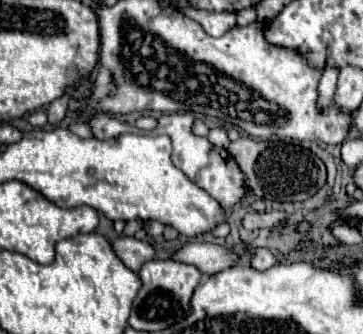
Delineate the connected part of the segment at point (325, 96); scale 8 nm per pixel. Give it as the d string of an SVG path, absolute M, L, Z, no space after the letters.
M326 67L326 69L324 69L322 81L320 81L320 85L318 85L318 89L320 89L320 97L322 97L322 101L318 101L318 105L322 105L322 109L330 103L330 99L332 99L334 93L336 93L338 73L340 73L340 71L338 71L336 67Z

